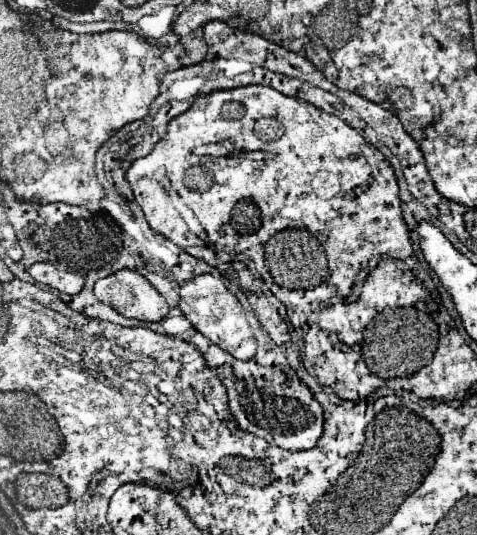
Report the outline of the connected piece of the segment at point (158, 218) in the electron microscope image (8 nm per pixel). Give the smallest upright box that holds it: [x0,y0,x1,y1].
[126,86,420,402]

